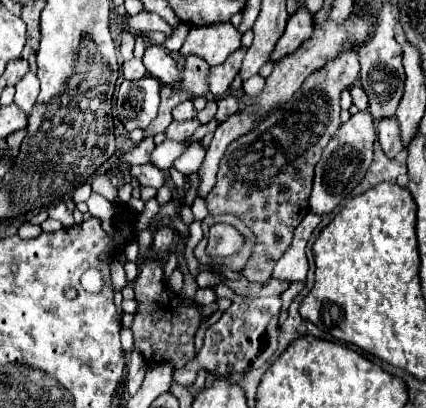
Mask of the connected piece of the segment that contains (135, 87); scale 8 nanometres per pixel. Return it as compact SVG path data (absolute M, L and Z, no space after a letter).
M152 76L142 80L124 80L116 92L114 114L124 128L136 130L146 128L158 112L160 104L160 82Z

